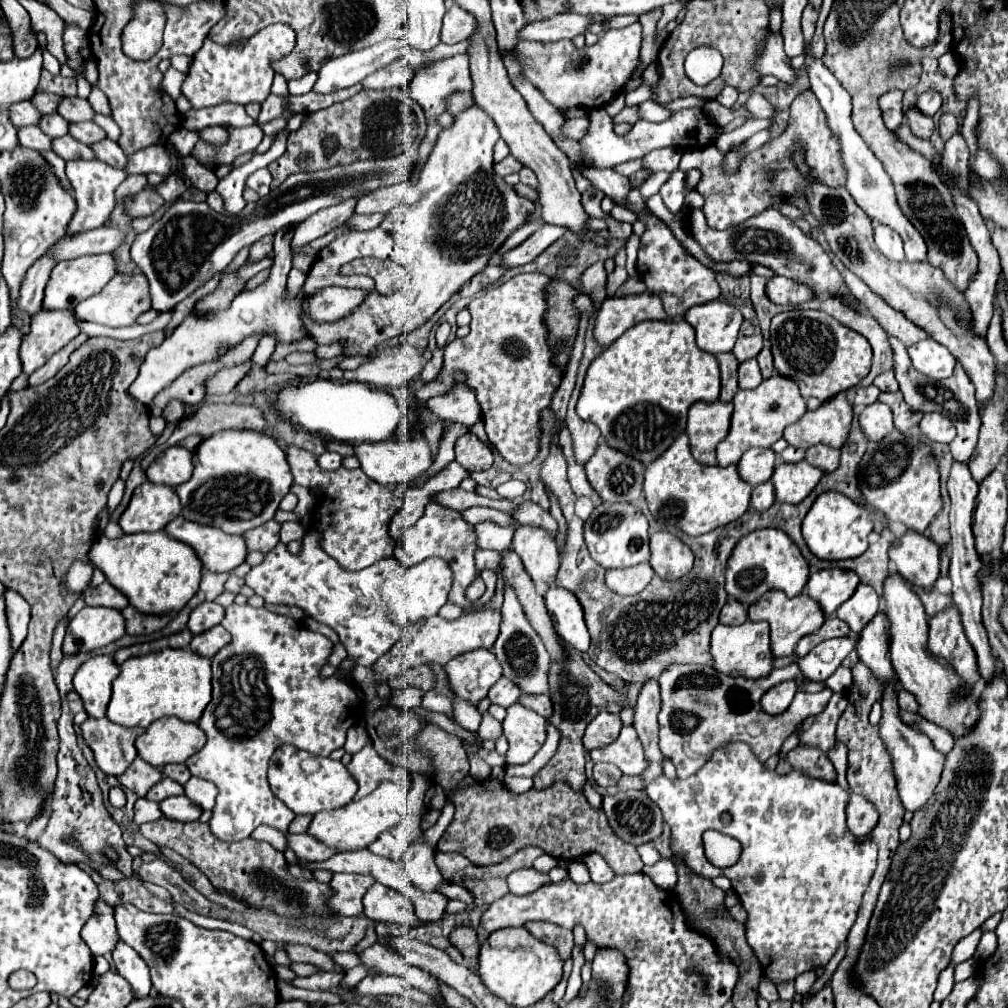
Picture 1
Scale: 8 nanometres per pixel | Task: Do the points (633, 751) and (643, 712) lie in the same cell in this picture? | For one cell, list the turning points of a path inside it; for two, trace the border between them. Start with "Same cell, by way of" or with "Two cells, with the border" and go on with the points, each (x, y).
Two cells, with the border (633, 726), (644, 746), (645, 756), (649, 763), (649, 767), (645, 768), (641, 776)

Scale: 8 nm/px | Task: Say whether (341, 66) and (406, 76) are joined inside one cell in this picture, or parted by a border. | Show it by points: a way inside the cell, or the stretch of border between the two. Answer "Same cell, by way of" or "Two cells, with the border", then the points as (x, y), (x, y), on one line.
Two cells, with the border (362, 82), (368, 75), (371, 75), (372, 73), (375, 73), (377, 70), (380, 70), (382, 67), (388, 66), (390, 63), (399, 60)

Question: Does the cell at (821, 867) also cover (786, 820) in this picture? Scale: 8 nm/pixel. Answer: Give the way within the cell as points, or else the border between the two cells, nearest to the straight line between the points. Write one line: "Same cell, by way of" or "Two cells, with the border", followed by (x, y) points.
Same cell, by way of (781, 838)

